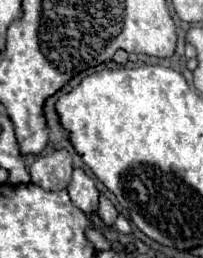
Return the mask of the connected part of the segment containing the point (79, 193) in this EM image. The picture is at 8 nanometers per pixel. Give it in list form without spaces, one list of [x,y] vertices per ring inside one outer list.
[[[80,167],[74,169],[72,181],[68,185],[68,195],[72,203],[84,213],[94,213],[98,209],[98,189],[92,177],[88,177]]]

